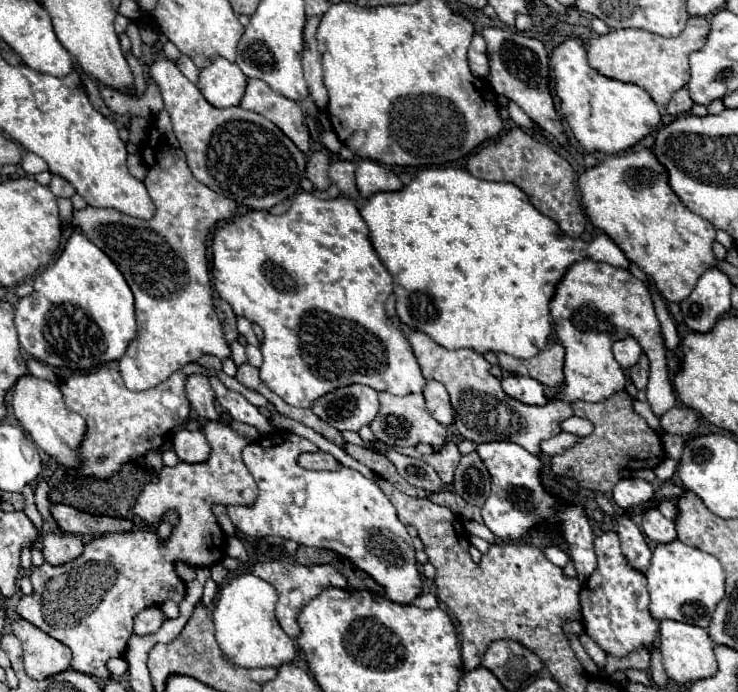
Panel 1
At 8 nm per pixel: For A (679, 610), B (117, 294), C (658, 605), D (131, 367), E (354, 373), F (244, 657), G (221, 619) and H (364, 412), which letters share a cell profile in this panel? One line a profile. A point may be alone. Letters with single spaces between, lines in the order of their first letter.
A C
B
D
E
F G
H

